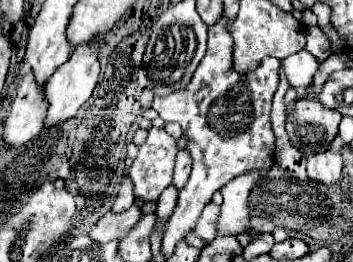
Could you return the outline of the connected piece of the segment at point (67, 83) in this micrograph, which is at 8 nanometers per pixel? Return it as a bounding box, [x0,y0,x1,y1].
[45,40,103,128]

